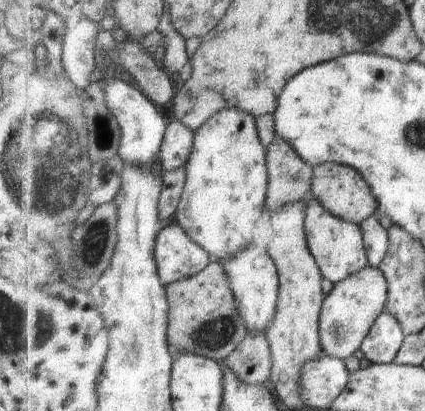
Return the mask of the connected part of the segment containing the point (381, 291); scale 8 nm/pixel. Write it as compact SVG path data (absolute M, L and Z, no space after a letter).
M369 266L334 284L321 310L320 332L324 353L342 360L349 359L351 355L360 355L364 341L386 311L389 292L388 277L380 267Z

